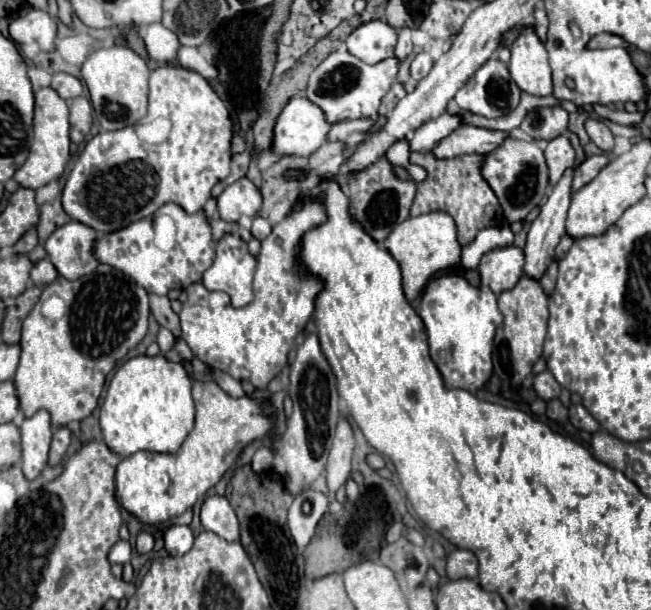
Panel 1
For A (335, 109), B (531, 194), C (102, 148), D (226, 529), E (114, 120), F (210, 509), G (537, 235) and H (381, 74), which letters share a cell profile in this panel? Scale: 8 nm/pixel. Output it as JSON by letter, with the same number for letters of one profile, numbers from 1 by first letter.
{"A":1,"B":2,"C":3,"D":4,"E":5,"F":4,"G":6,"H":1}

